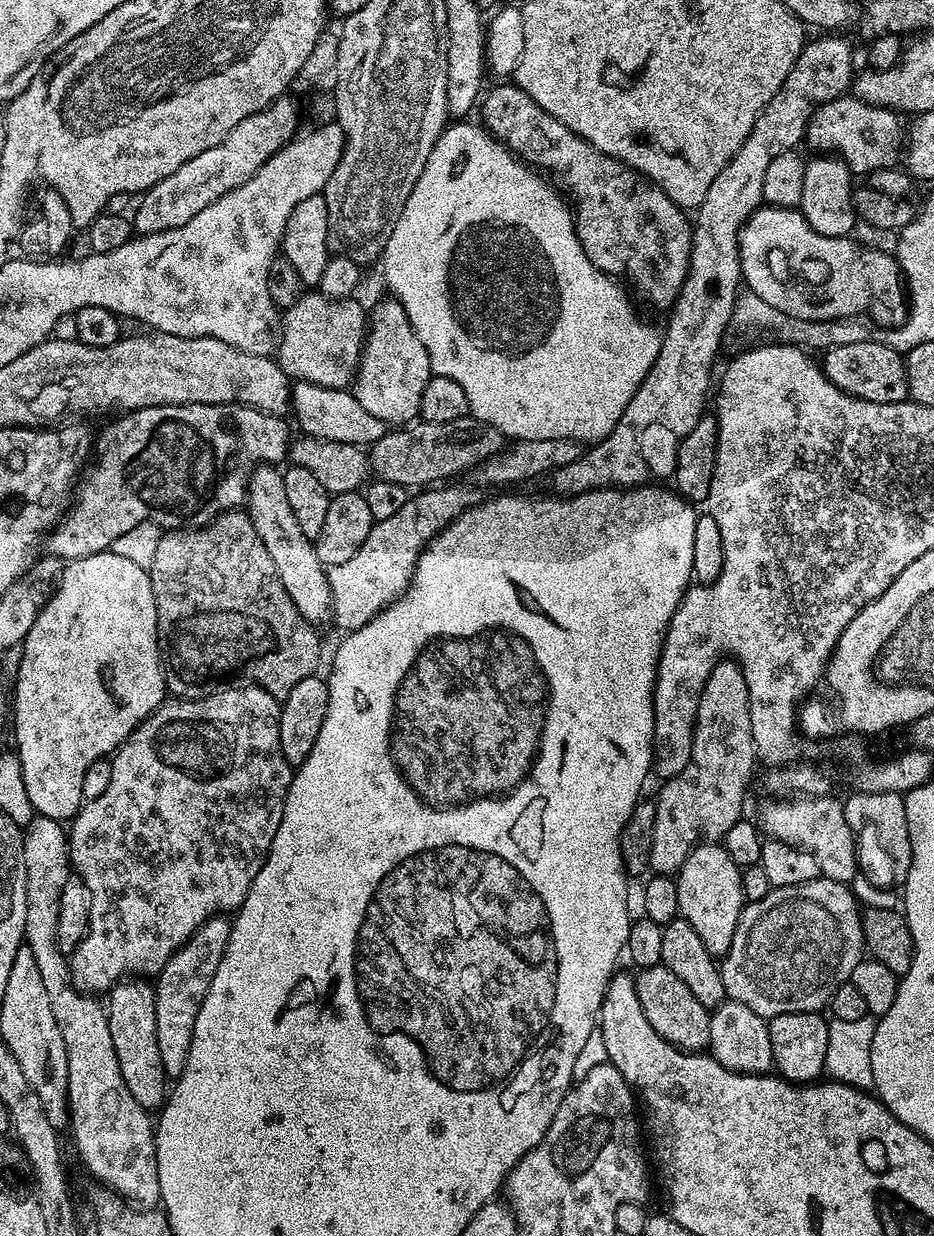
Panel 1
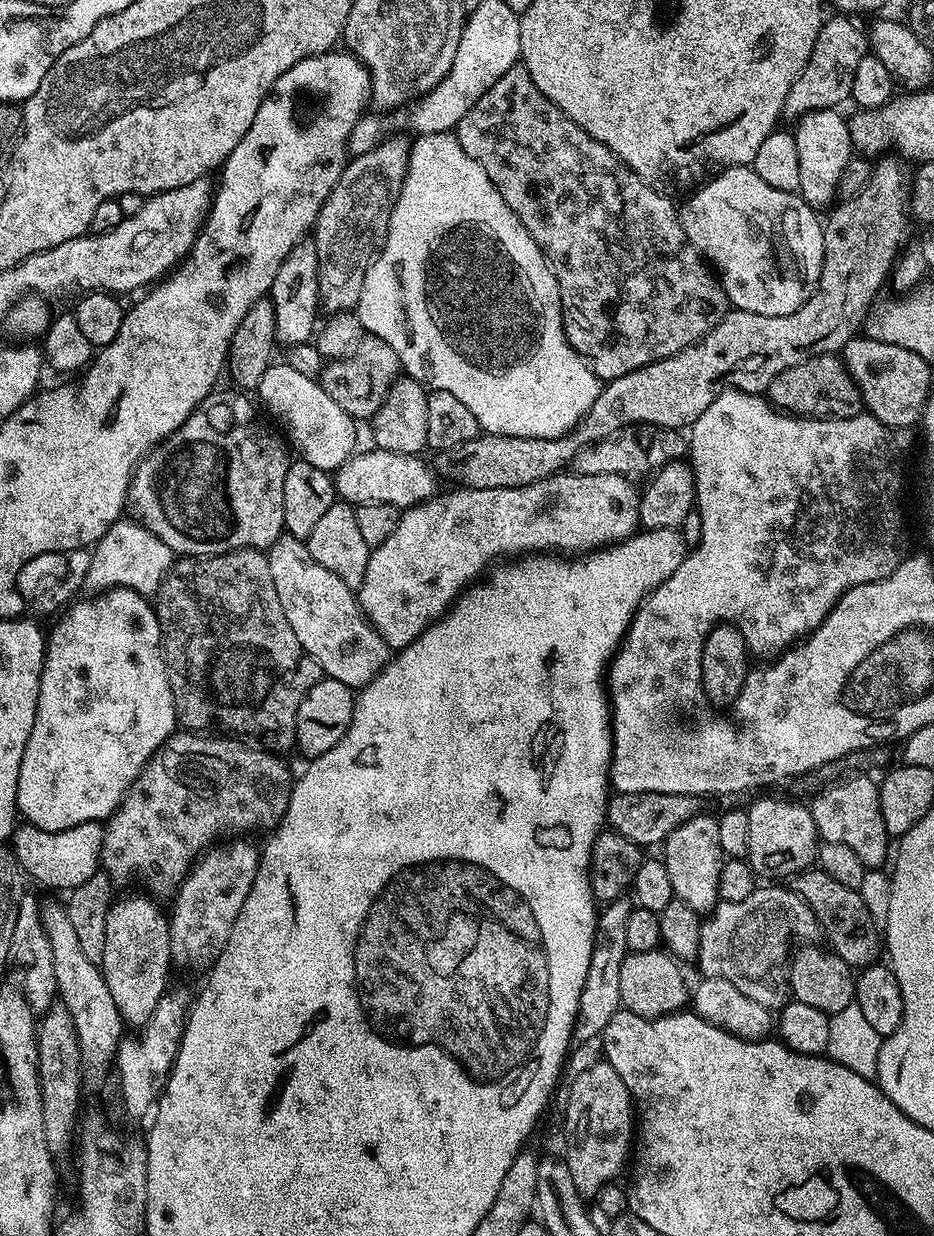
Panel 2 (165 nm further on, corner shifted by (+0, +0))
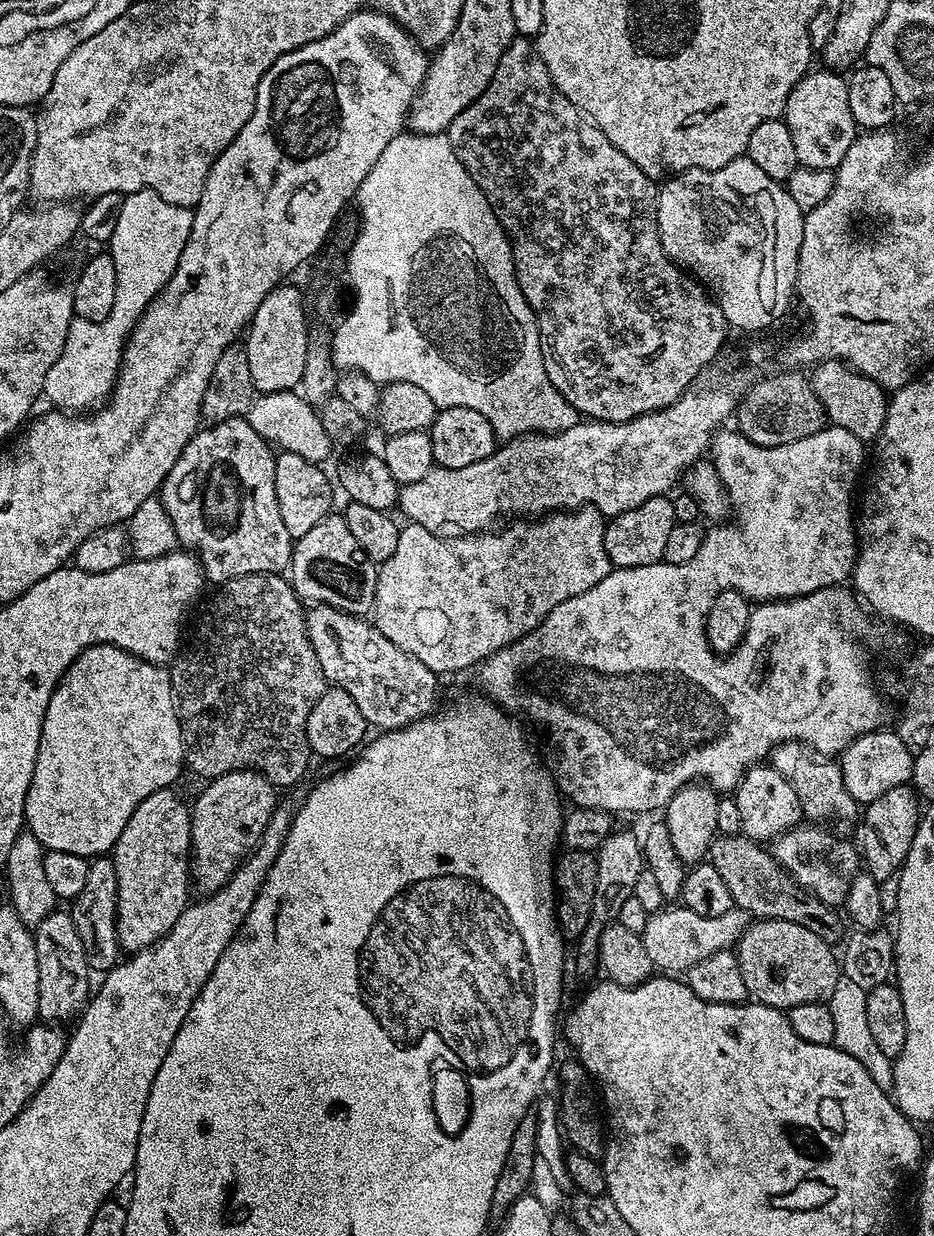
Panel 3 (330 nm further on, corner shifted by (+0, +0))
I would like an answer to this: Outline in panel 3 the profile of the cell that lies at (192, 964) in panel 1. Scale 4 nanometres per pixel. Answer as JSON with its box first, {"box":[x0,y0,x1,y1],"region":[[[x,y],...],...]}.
{"box":[190,768,278,894],"region":[[[250,768],[227,772],[207,781],[203,786],[205,788],[201,790],[200,797],[190,804],[190,880],[195,891],[197,888],[200,894],[207,894],[226,886],[228,879],[235,874],[236,867],[260,843],[272,812],[278,806],[278,792],[261,772],[254,772]]]}

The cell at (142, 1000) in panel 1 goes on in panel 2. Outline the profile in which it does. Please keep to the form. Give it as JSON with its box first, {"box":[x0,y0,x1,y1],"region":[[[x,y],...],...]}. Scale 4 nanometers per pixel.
{"box":[99,895,174,1026],"region":[[[143,895],[113,899],[106,914],[106,951],[99,964],[106,986],[110,986],[110,995],[114,997],[114,1006],[118,1006],[120,1017],[128,1026],[143,1026],[150,1014],[154,1014],[169,987],[168,971],[174,968],[168,933],[169,917],[151,895]]]}

